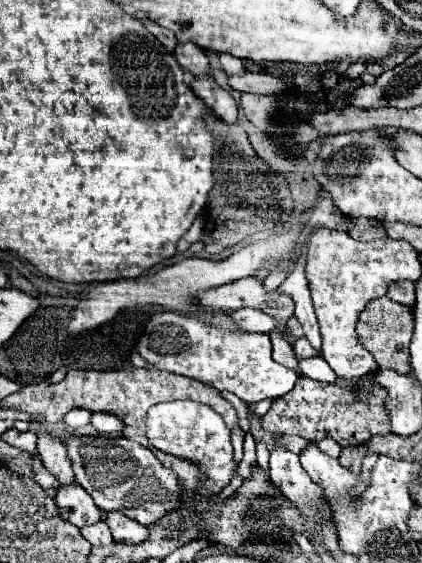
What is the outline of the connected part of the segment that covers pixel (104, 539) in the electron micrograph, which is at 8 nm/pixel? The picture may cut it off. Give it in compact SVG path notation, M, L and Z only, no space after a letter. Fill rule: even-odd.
M102 515L102 521L100 521L98 525L82 527L80 533L82 533L82 537L86 537L94 547L106 547L106 545L112 545L112 543L114 543L114 539L110 537L110 531L106 529L104 515Z

